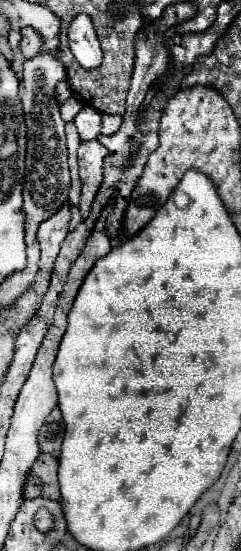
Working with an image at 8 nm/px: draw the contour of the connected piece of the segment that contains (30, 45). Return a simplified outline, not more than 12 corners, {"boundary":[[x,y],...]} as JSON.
{"boundary":[[31,27],[21,30],[20,51],[26,59],[40,53],[40,35]]}

